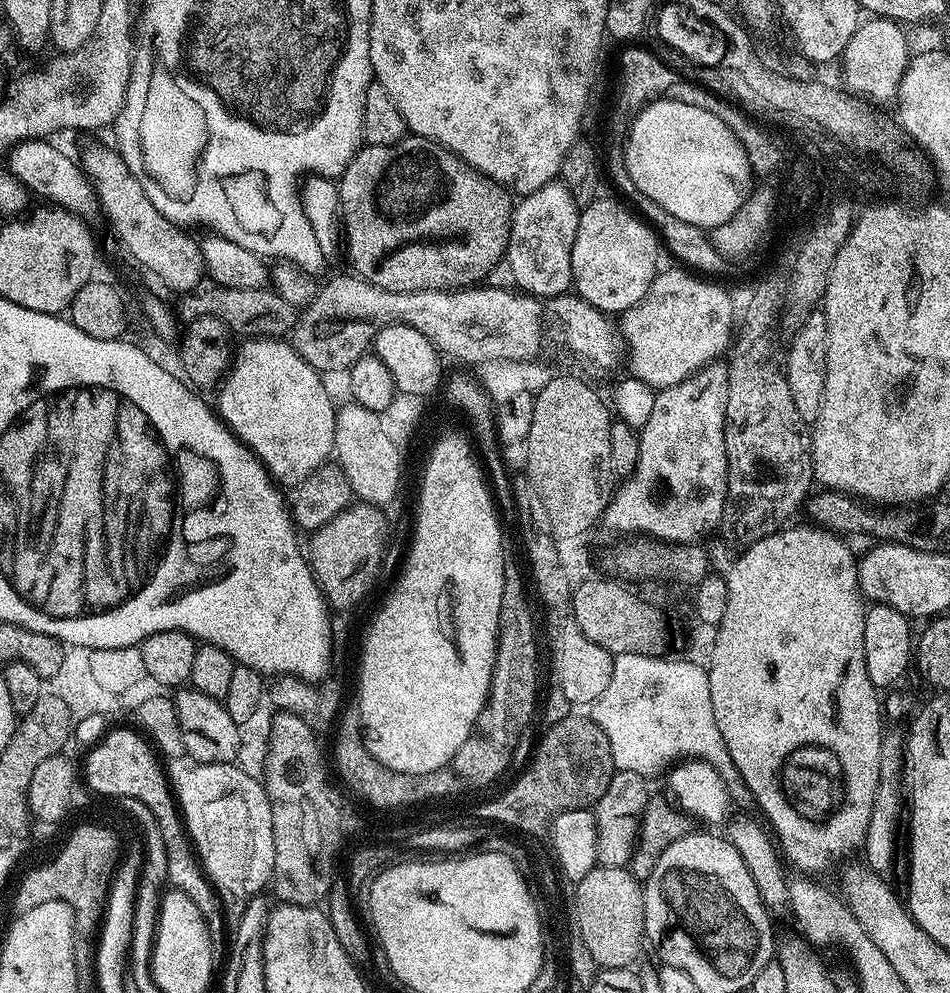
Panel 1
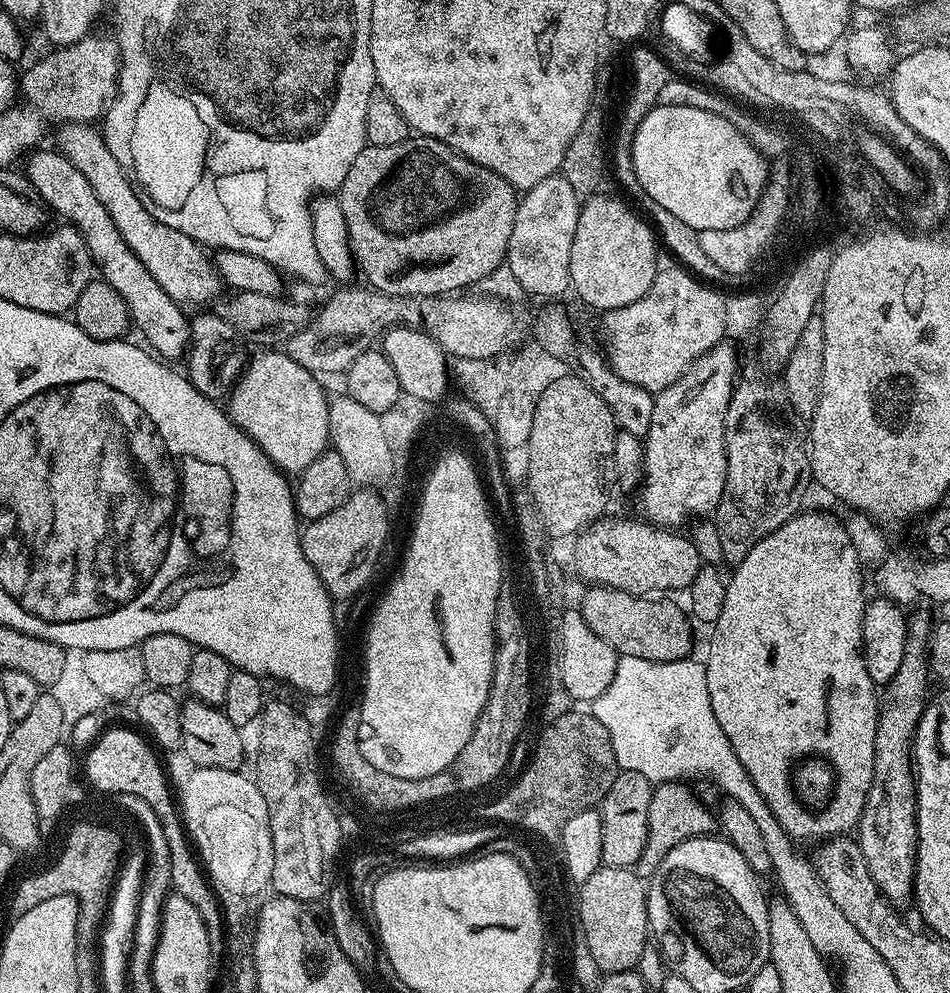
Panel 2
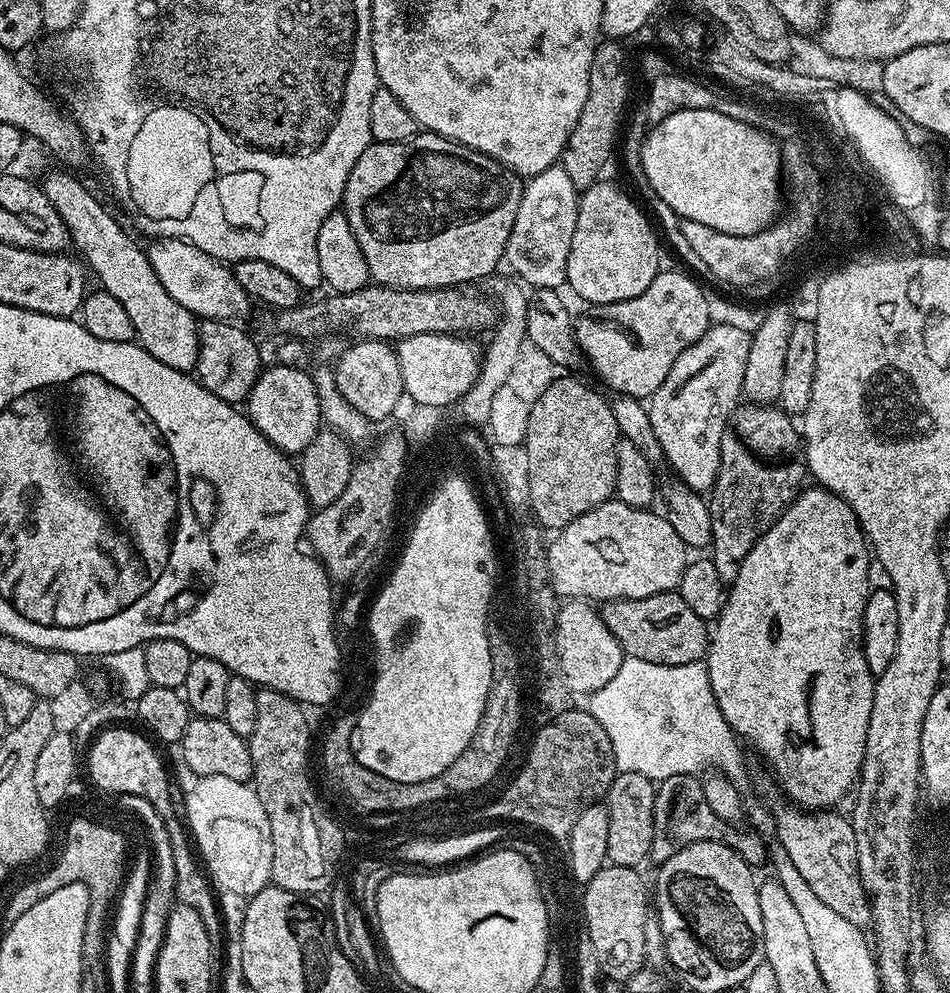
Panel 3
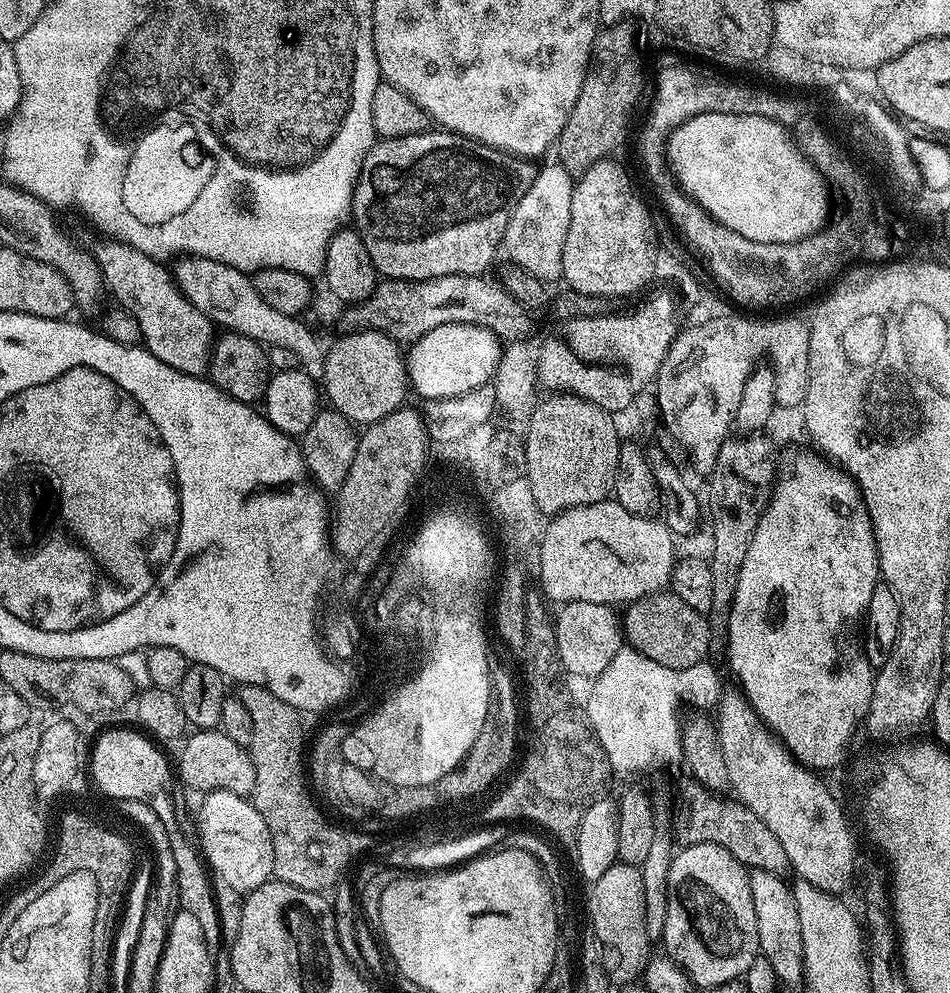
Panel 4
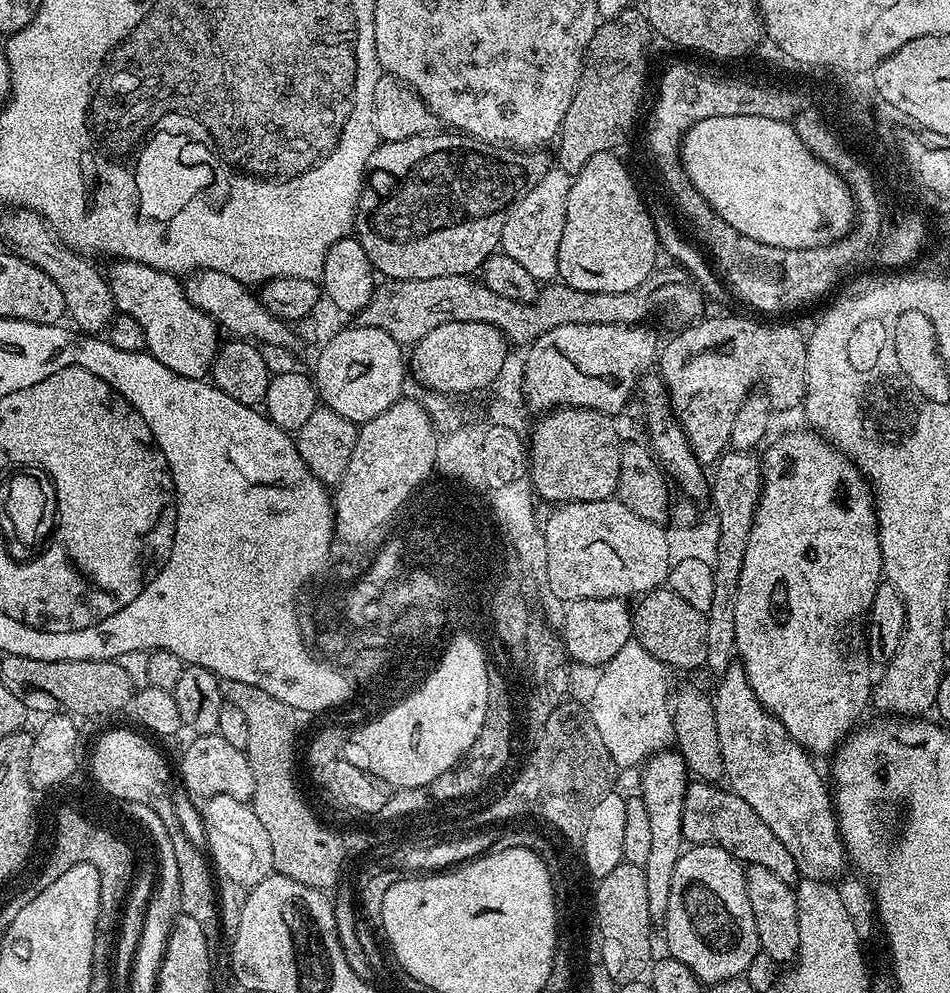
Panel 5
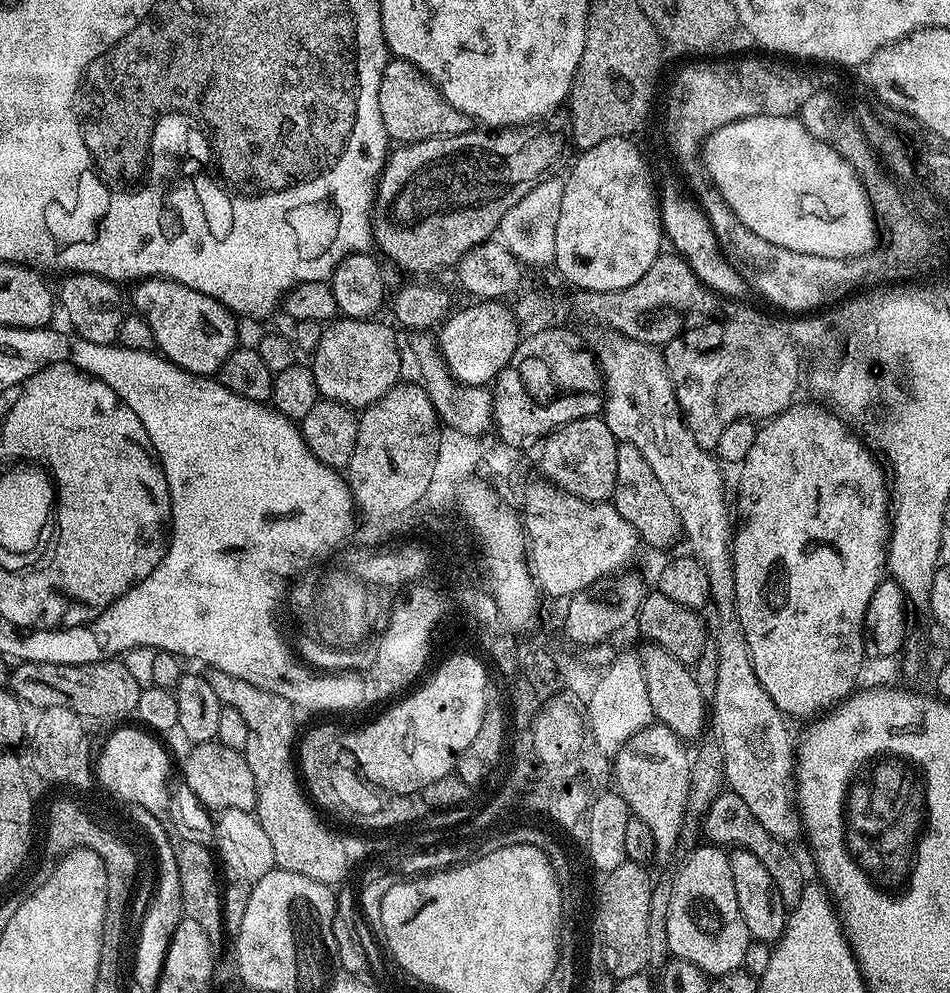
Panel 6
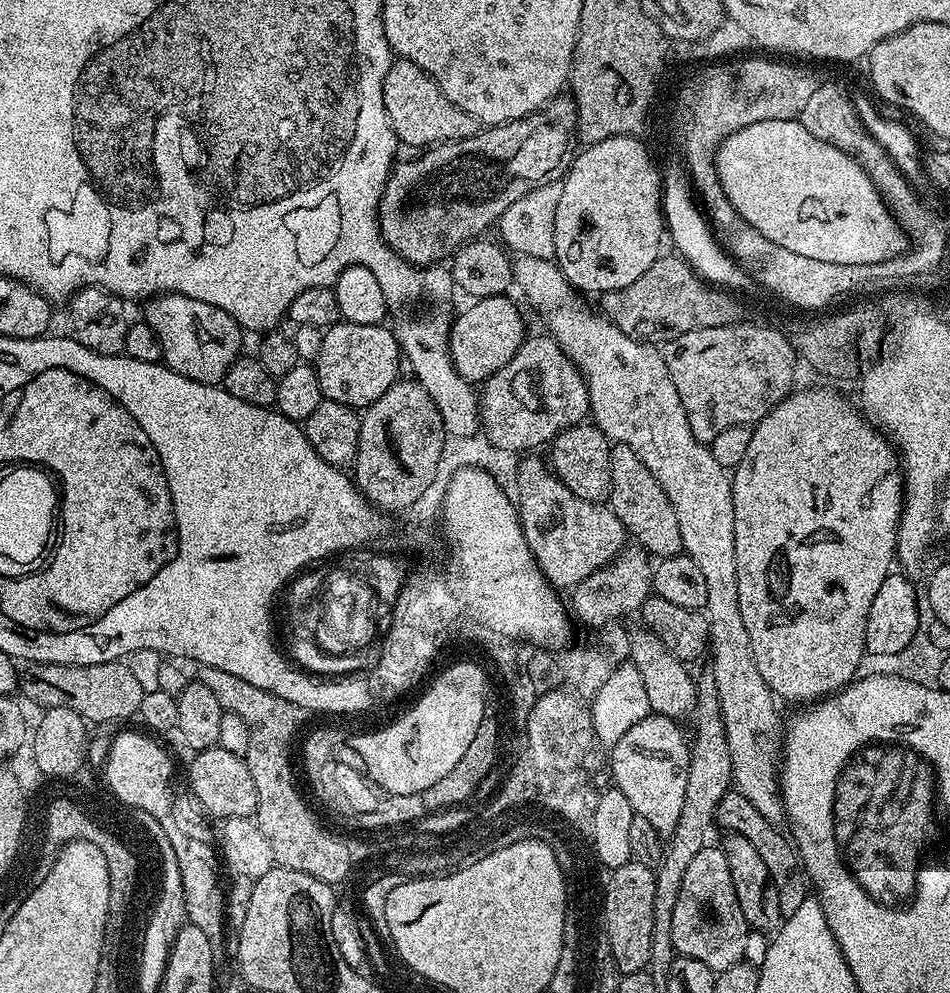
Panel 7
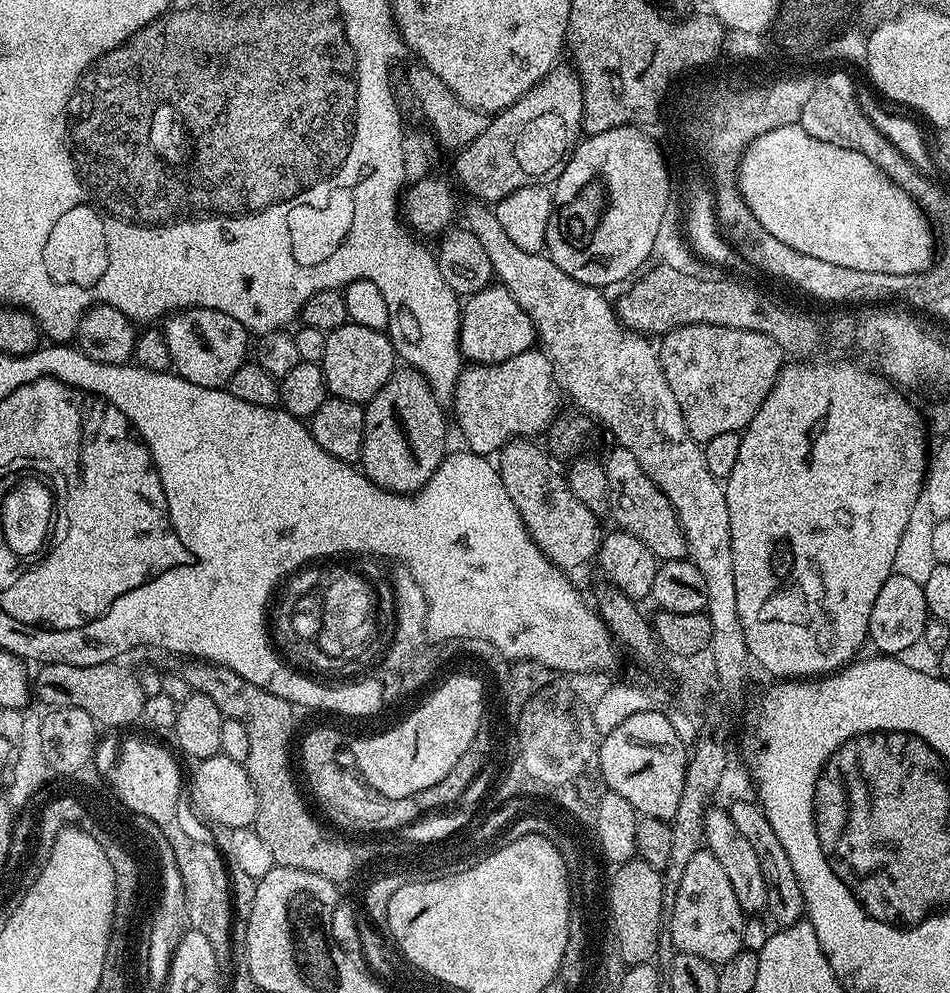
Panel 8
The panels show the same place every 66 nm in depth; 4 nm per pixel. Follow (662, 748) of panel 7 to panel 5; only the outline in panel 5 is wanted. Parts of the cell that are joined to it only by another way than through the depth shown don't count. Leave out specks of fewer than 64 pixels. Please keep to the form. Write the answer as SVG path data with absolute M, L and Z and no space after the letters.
M661 750L644 761L640 772L639 799L643 800L650 814L651 849L644 863L646 895L650 902L650 918L653 925L663 925L670 906L670 878L674 878L674 866L685 851L686 841L682 834L682 802L690 783L688 767L679 751Z

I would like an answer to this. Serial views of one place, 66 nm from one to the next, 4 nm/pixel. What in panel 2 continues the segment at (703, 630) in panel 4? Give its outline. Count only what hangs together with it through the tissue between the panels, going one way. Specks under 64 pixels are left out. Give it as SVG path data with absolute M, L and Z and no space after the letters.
M588 586L583 589L582 595L579 597L579 610L582 618L586 622L586 626L590 626L590 630L594 630L594 634L598 634L598 638L602 638L602 642L606 642L617 654L617 657L629 656L630 658L646 658L650 662L674 662L675 660L687 660L693 655L692 653L692 624L689 613L684 612L676 604L671 604L668 600L654 600L658 598L649 598L644 594L633 594L631 592L623 592L617 588L605 588L603 586Z

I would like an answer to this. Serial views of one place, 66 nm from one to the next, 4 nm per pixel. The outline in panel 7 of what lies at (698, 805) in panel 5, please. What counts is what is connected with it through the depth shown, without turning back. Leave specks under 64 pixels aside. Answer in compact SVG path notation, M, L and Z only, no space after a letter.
M730 790L724 795L722 802L718 802L714 824L717 829L725 828L723 830L725 833L746 838L746 842L750 842L754 846L754 850L758 850L762 862L766 862L768 879L775 891L781 917L786 918L790 914L794 914L794 910L798 910L798 906L802 906L802 902L809 899L810 881L793 841L785 833L784 837L779 832L781 829L777 825L762 818L762 814L758 814L758 810L754 810L750 798L746 798L738 791Z

